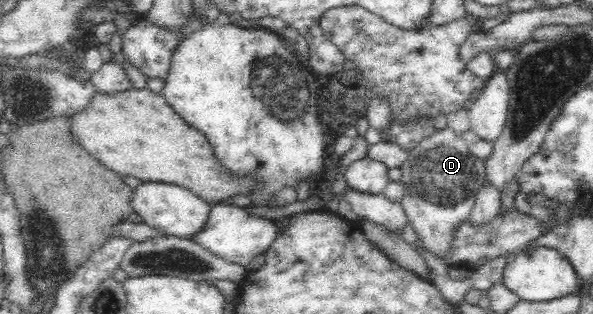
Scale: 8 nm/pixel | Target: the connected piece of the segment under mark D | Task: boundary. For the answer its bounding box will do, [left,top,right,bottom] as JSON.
[400,126,485,260]

